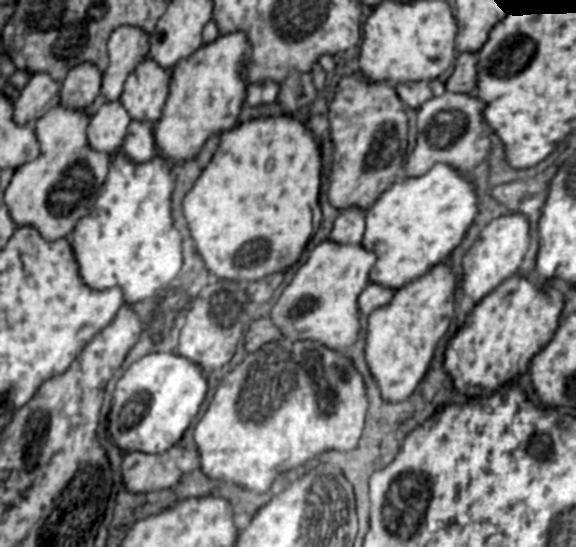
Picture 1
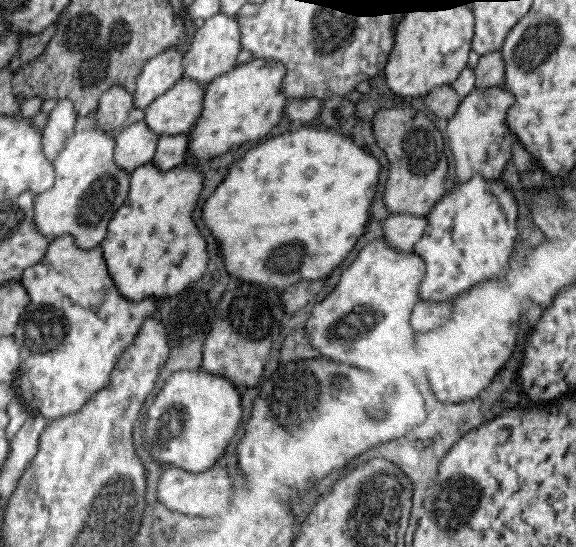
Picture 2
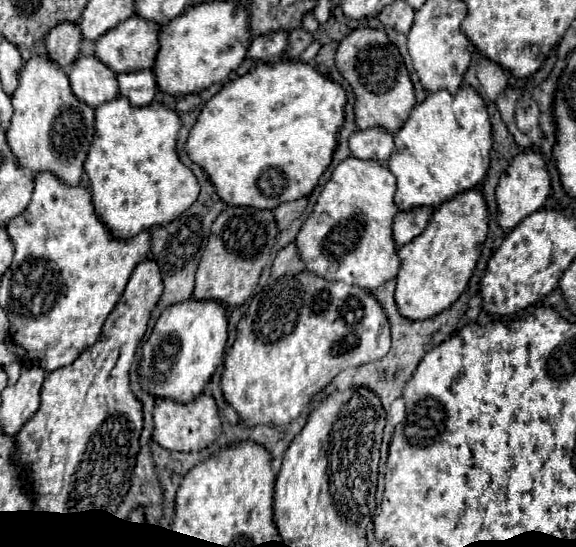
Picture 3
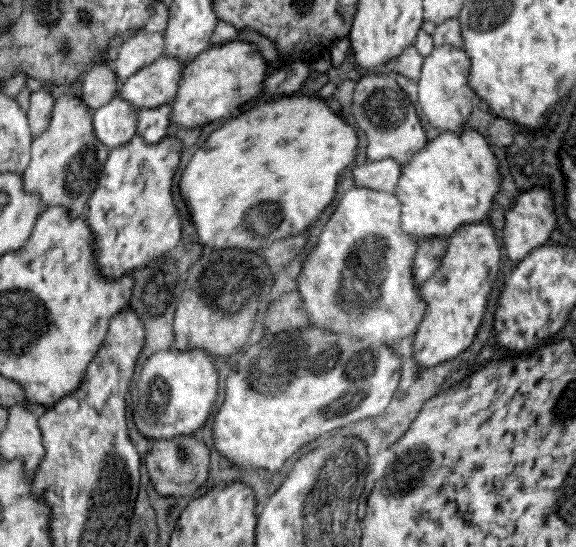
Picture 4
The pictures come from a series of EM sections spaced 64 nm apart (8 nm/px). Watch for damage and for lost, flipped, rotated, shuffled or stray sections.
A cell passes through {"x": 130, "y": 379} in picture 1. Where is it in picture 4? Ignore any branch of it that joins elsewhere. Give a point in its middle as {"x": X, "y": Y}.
{"x": 176, "y": 393}

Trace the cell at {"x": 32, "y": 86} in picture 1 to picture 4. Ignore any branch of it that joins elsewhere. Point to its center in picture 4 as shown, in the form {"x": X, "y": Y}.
{"x": 41, "y": 104}

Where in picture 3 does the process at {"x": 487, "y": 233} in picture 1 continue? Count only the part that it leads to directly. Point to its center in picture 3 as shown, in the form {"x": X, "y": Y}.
{"x": 523, "y": 190}

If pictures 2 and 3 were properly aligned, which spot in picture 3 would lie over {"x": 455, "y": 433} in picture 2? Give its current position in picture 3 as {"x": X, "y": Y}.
{"x": 418, "y": 355}

